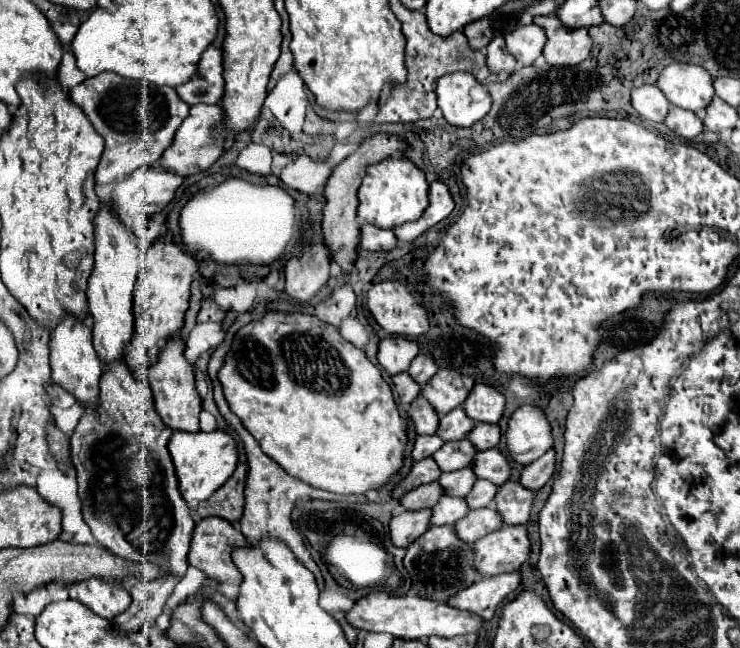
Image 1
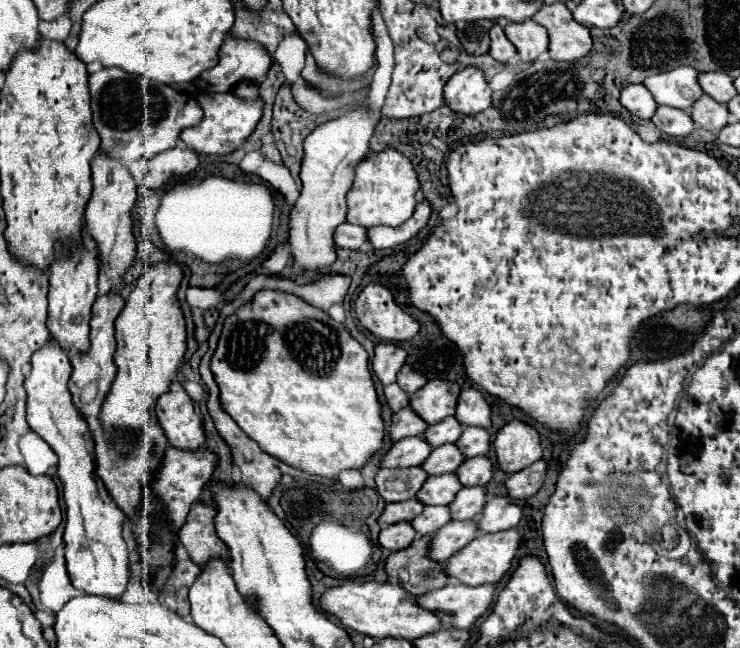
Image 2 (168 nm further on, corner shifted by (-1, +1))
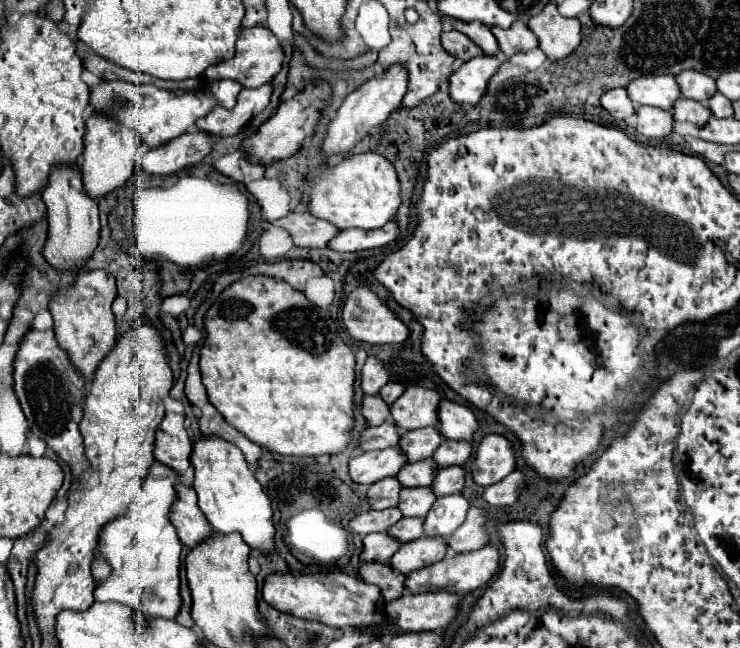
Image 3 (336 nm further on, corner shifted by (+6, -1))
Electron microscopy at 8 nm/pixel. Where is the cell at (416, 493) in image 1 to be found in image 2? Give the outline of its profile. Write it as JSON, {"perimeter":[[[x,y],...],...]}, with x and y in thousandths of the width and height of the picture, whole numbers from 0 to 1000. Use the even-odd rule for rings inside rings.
{"perimeter":[[[551,770],[541,776],[522,776],[516,795],[511,798],[511,810],[530,810],[541,804],[557,804],[562,795],[568,795],[573,779],[565,770]]]}

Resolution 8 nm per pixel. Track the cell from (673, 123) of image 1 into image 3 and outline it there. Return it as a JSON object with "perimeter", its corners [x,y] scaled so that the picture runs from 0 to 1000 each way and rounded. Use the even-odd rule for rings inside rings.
{"perimeter":[[[864,165],[861,202],[877,215],[896,215],[909,202],[909,177],[888,165]]]}

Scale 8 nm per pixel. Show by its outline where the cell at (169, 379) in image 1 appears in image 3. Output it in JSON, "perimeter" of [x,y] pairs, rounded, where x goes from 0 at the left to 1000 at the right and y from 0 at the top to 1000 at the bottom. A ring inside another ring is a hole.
{"perimeter":[[[223,637],[220,650],[212,659],[209,671],[209,708],[228,721],[236,721],[239,730],[250,730],[258,715],[261,684],[250,662],[250,640]]]}

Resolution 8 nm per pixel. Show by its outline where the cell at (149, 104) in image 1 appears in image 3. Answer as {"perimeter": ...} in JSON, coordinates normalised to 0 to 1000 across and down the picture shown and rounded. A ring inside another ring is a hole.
{"perimeter":[[[312,122],[288,125],[272,140],[250,144],[231,144],[209,131],[182,131],[174,125],[139,125],[123,137],[123,165],[128,174],[158,184],[158,190],[185,202],[201,230],[212,230],[220,221],[228,221],[231,215],[253,205],[264,187],[277,181],[291,162],[301,162],[307,168],[315,165],[326,137],[328,134]]]}

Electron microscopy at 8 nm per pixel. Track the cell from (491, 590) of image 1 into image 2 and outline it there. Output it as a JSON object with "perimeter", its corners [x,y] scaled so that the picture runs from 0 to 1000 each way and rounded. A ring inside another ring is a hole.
{"perimeter":[[[608,900],[597,909],[568,918],[562,927],[568,927],[570,940],[589,946],[600,968],[632,971],[659,943],[668,909],[670,903],[630,906],[624,900]]]}

